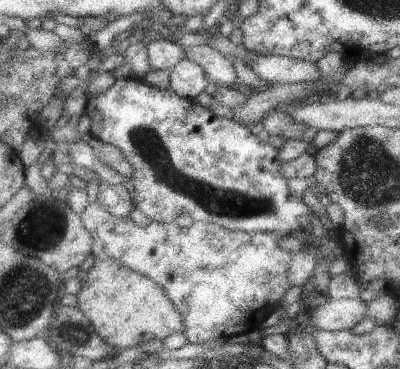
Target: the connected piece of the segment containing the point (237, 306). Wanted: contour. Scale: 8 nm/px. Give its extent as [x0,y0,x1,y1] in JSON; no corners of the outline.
[81,202,294,344]

